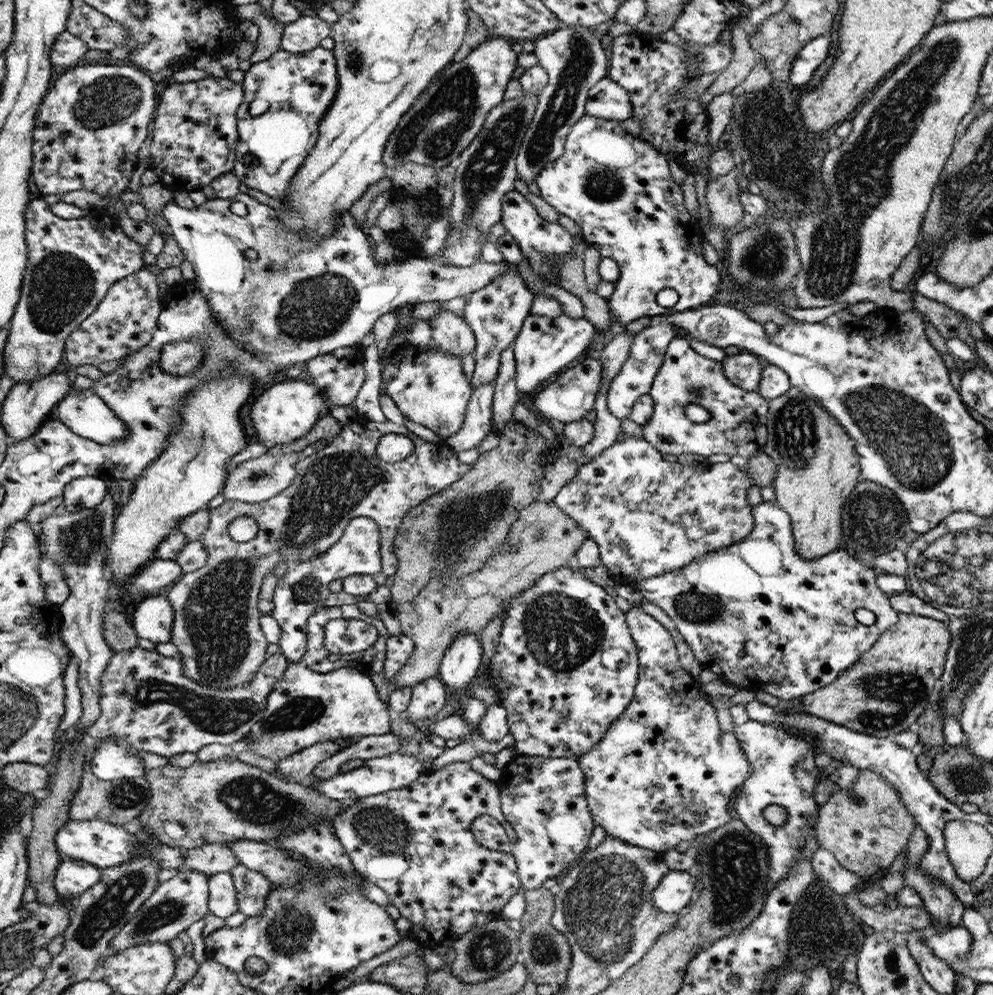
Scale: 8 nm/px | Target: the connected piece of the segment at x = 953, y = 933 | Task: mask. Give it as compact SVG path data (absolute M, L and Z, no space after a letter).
M966 927L950 928L943 932L929 928L925 931L925 941L929 949L943 961L965 958L973 947L972 933Z

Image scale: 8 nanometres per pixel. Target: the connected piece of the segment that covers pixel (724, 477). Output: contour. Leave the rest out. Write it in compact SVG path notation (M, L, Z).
M620 433L612 446L581 465L577 475L561 488L553 500L583 527L588 539L596 540L602 564L614 578L625 577L639 583L682 570L704 554L741 542L755 528L755 517L750 514L746 500L746 492L753 481L746 471L727 461L711 464L698 474L694 468L666 461L662 456L647 439Z

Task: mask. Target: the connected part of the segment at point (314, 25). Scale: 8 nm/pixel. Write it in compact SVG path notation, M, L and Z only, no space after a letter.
M301 15L296 21L285 24L281 50L306 54L316 48L321 40L331 36L331 25L320 17Z

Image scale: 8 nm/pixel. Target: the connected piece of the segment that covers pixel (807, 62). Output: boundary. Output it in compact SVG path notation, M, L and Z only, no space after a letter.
M822 35L809 40L798 52L798 58L792 64L790 80L792 84L805 89L810 84L814 72L825 61L832 48L832 36Z

